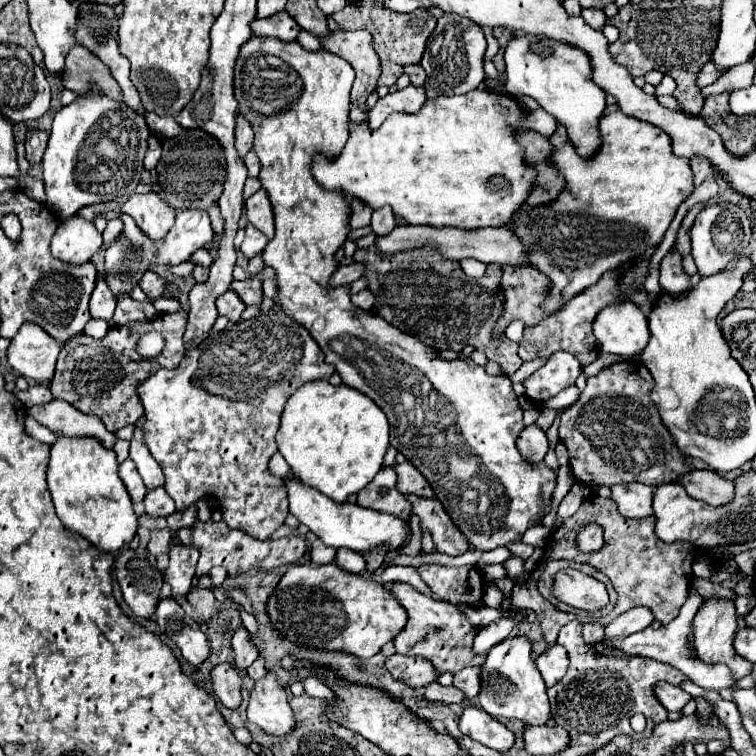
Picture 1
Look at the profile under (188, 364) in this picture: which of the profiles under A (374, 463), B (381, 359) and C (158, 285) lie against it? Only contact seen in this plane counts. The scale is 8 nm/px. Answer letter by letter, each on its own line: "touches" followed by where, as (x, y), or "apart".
A: touches (285, 405)
B: touches (311, 338)
C: apart

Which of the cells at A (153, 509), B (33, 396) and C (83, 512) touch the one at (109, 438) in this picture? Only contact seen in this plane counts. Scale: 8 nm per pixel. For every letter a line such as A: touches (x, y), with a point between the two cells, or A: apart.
A: apart
B: touches (40, 404)
C: touches (87, 436)

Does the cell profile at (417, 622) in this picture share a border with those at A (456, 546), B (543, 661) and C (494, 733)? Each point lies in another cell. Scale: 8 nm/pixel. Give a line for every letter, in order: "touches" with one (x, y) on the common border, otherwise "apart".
A: apart
B: apart
C: apart

